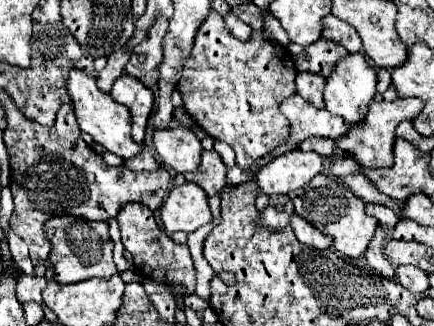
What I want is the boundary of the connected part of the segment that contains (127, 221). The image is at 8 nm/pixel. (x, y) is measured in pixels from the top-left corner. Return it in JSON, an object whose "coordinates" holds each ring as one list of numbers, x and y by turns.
{"coordinates":[[141,203,125,205,119,211,117,221,119,221,121,237,123,237,123,247,133,255,135,267,139,269,139,273,143,277,177,287,179,291,185,291,185,297,195,293,195,267,193,267,189,247,173,243,171,237,157,225,157,221,147,205,141,205]]}

